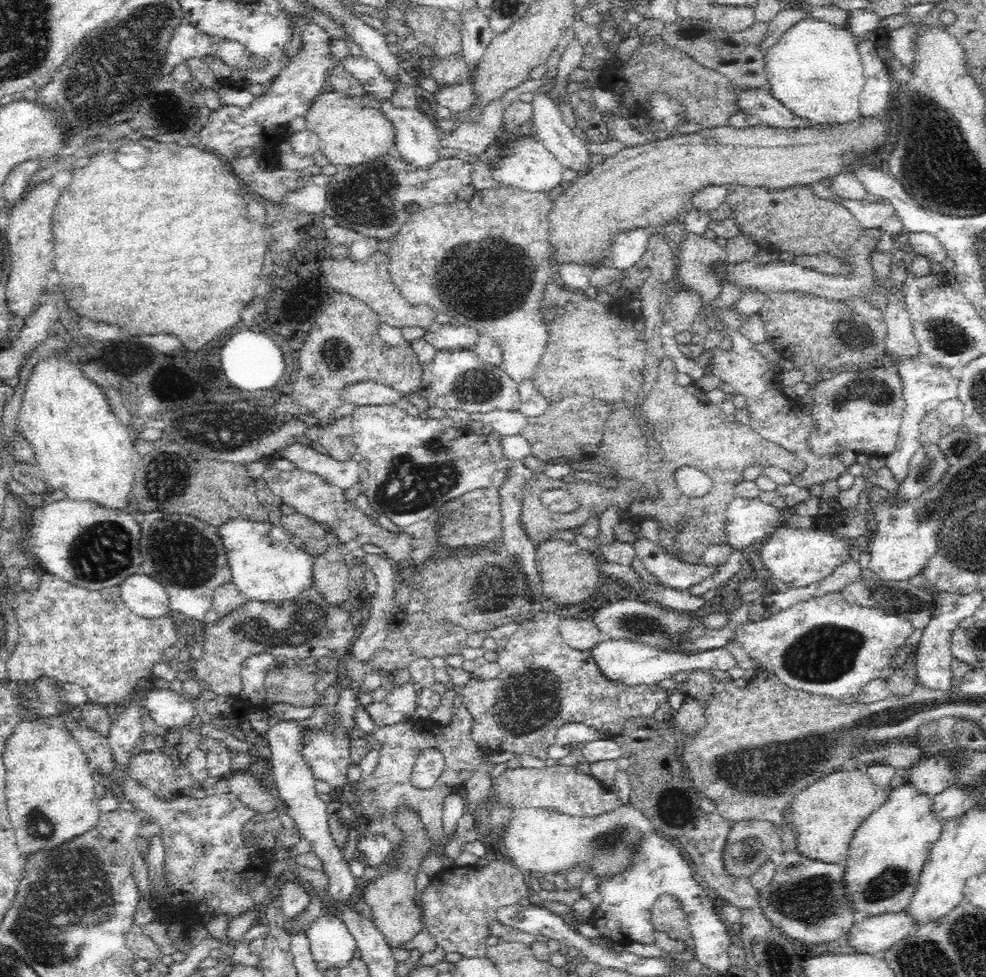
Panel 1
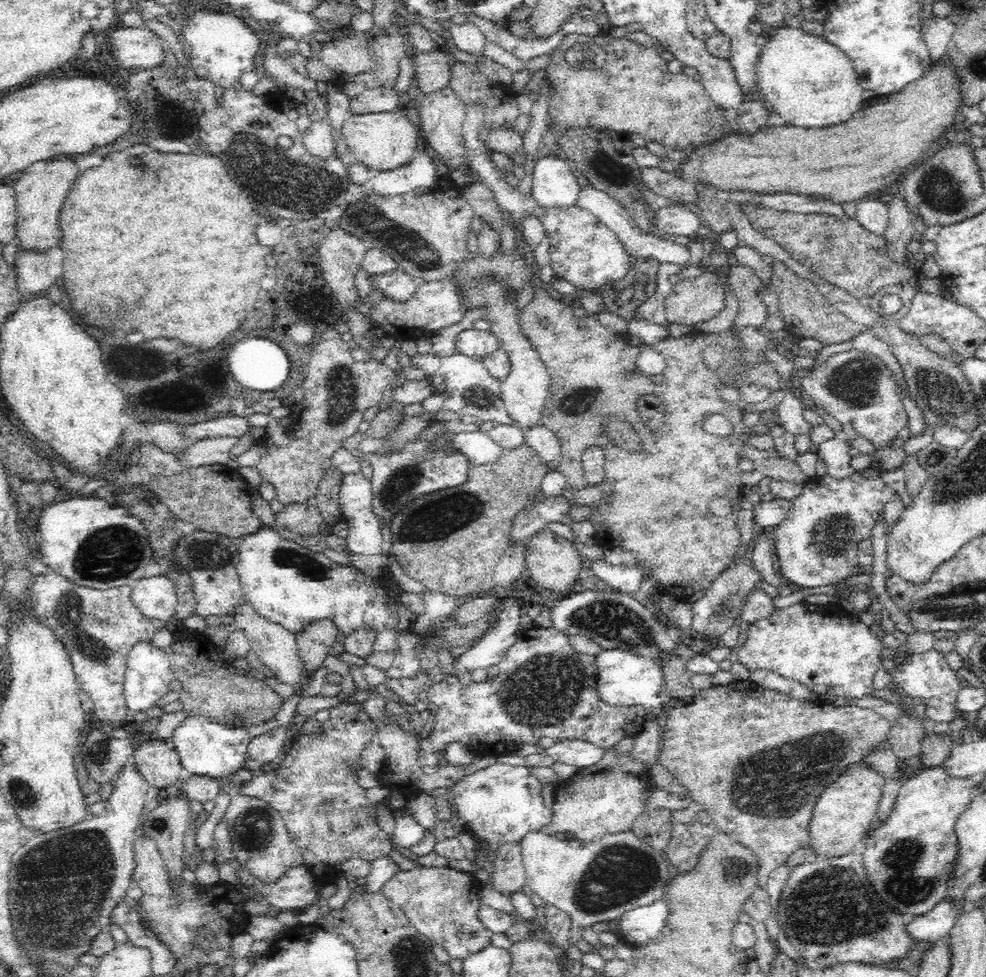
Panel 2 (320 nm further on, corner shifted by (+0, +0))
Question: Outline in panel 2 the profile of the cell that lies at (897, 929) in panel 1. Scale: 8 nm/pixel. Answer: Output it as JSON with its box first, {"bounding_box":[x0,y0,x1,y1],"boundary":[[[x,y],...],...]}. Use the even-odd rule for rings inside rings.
{"bounding_box":[904,901,964,943],"boundary":[[[941,901],[929,912],[911,916],[904,924],[904,931],[914,943],[936,942],[949,936],[964,903]]]}

